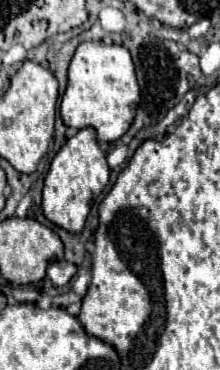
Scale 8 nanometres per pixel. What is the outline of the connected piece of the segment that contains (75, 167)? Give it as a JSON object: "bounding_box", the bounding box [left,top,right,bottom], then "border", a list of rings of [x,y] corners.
{"bounding_box":[42,128,110,234],"border":[[[92,128],[78,130],[76,136],[68,138],[60,152],[50,162],[50,170],[44,178],[42,188],[42,210],[44,216],[56,226],[80,234],[86,222],[86,216],[92,208],[92,202],[102,194],[110,180],[110,168],[106,164],[106,154],[98,148],[96,132]]]}

